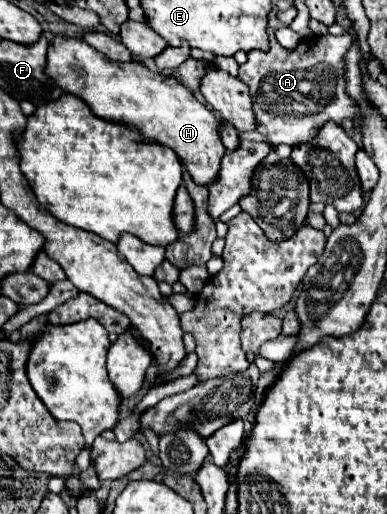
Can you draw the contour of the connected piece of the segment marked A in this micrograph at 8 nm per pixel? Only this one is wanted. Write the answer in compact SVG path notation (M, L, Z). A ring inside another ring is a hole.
M269 29L269 39L271 49L267 53L251 51L237 75L249 85L259 133L267 135L275 145L301 145L311 143L319 129L329 121L341 125L345 119L361 119L355 99L345 89L345 55L351 47L351 35L311 35L311 39L303 39L295 51L283 49L275 41L273 29Z

